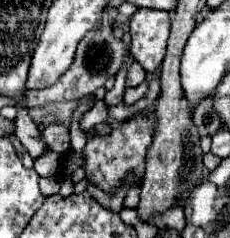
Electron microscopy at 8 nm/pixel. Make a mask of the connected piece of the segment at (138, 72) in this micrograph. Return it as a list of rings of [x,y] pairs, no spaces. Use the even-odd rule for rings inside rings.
[[[133,61],[133,63],[129,65],[129,71],[127,71],[126,88],[135,88],[141,85],[145,79],[147,79],[145,69],[143,69],[137,61]]]

